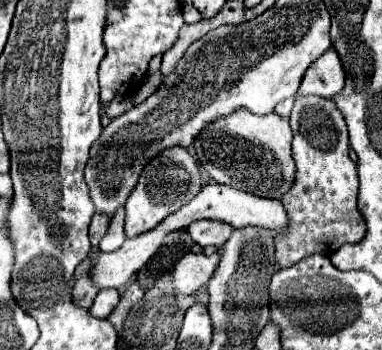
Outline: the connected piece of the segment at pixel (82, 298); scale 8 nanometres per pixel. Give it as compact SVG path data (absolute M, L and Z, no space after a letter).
M88 257L76 267L74 279L76 281L74 281L74 289L72 289L72 299L76 305L88 309L92 305L96 293L100 291L100 289L96 289L96 285L92 285L92 281L88 281Z

